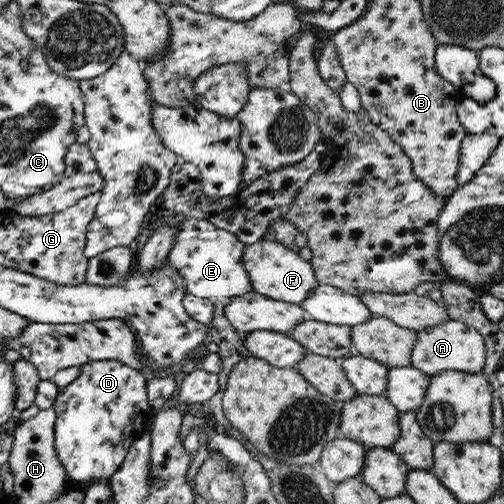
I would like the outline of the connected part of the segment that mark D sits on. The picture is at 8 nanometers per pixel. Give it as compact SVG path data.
M98 360L80 366L80 376L68 386L60 387L53 408L57 411L56 442L58 457L72 482L110 478L126 458L128 448L136 438L151 430L155 412L148 406L146 380L140 370L124 366L118 360Z

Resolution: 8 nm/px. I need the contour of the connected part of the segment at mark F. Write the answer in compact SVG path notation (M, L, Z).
M271 237L247 245L244 261L246 271L250 275L250 283L253 284L253 291L274 300L300 305L320 286L312 262L302 259L298 253Z

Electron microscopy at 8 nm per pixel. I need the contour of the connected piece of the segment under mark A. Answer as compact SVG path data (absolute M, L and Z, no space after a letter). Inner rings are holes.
M448 319L438 326L418 330L417 344L414 344L412 366L421 370L429 377L436 376L438 372L458 370L460 372L480 373L485 368L488 348L485 339L478 329L462 321Z

